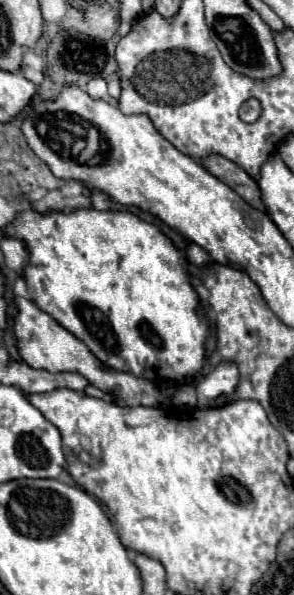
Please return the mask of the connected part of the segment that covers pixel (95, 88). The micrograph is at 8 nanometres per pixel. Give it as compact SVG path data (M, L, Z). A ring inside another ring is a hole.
M95 77L93 81L87 83L87 93L93 99L109 99L109 95L107 95L107 83L101 77Z

